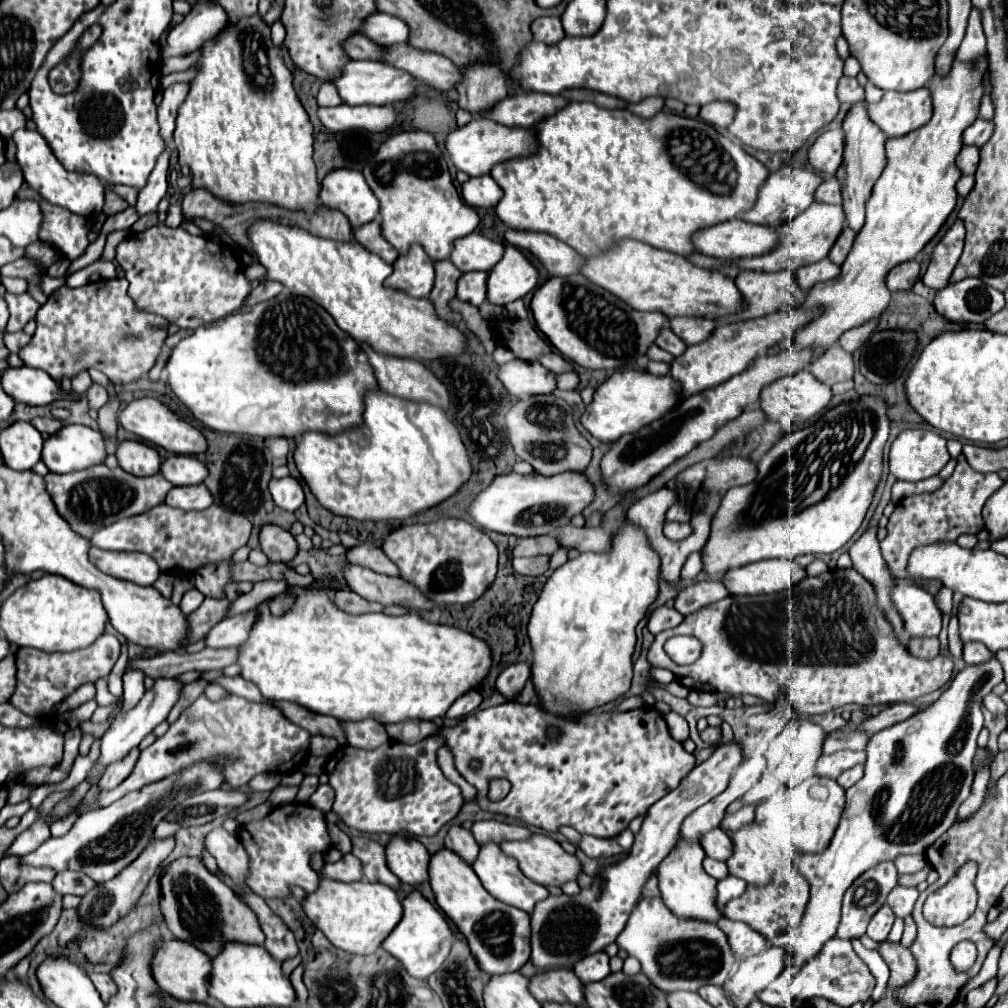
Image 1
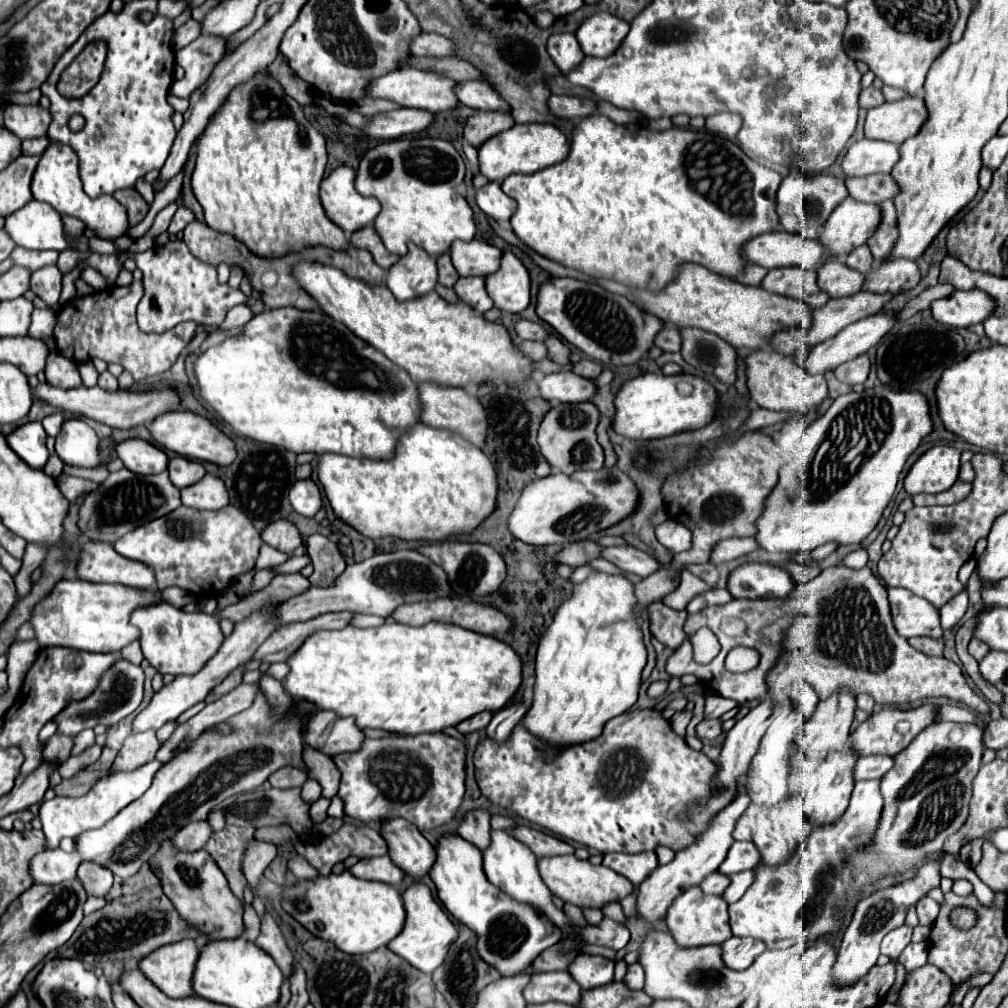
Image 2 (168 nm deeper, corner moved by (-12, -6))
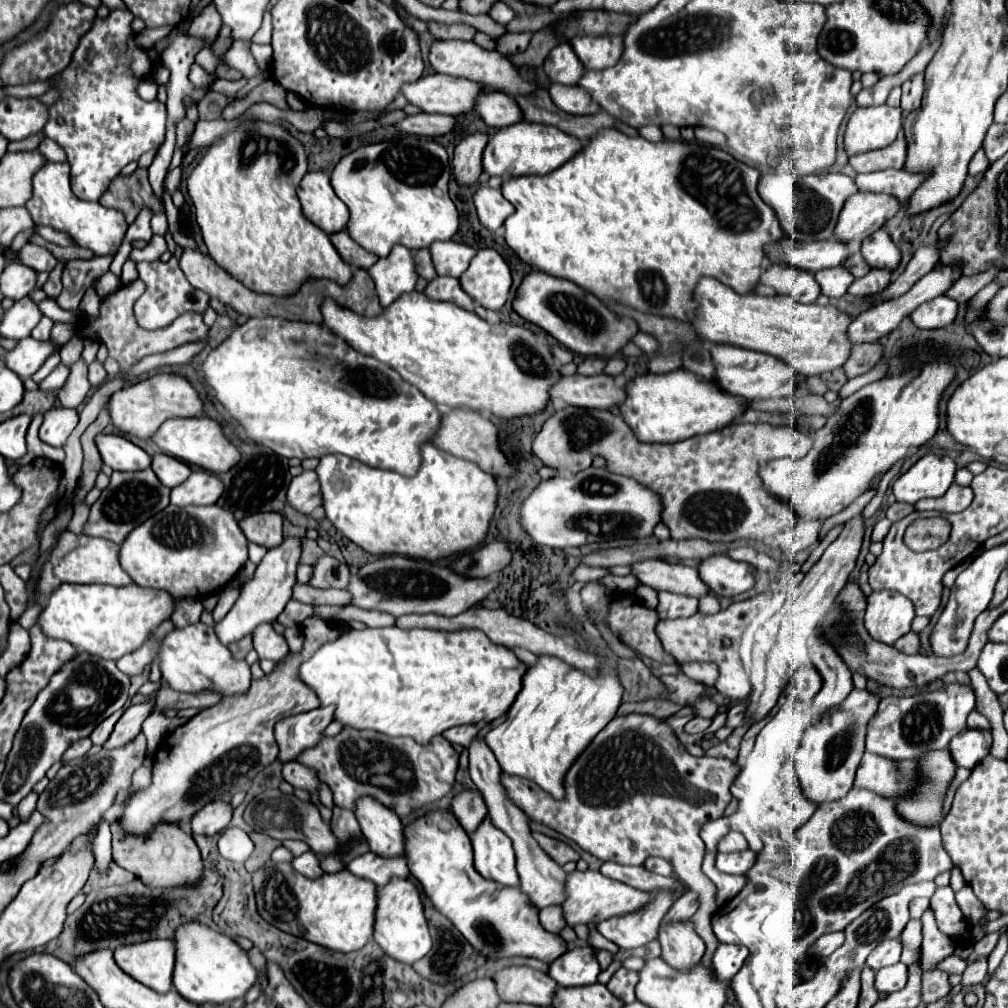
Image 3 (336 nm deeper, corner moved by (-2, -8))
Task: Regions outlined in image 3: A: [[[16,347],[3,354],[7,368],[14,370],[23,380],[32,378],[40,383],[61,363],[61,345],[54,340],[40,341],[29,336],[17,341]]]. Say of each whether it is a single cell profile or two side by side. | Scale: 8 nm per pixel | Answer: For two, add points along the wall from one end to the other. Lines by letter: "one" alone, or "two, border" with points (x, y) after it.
A: two, border (49, 339), (57, 349), (32, 377)

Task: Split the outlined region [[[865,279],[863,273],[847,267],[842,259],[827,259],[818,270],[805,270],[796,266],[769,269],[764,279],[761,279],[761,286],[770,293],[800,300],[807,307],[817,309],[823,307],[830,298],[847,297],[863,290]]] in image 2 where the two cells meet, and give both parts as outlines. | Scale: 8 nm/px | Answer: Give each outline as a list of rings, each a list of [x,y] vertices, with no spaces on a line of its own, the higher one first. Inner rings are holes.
[[[842,259],[822,263],[817,273],[818,288],[830,298],[847,297],[863,290],[866,276],[860,271],[847,267]]]
[[[796,266],[769,269],[761,279],[761,286],[770,293],[800,300],[811,309],[823,307],[830,300],[830,296],[818,288],[816,270]]]

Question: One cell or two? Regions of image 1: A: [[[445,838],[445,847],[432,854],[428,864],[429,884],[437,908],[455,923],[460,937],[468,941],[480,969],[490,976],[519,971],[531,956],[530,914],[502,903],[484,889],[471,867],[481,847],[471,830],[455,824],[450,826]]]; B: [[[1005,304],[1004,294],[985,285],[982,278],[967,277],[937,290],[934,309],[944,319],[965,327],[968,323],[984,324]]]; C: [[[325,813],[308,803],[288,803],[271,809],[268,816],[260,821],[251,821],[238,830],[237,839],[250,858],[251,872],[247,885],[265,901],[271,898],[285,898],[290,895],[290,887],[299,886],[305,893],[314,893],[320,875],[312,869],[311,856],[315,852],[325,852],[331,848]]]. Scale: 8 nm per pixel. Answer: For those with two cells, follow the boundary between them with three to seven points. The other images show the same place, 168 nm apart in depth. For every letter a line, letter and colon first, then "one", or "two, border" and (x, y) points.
A: two, border (445, 847), (461, 856), (471, 865)
B: one
C: one

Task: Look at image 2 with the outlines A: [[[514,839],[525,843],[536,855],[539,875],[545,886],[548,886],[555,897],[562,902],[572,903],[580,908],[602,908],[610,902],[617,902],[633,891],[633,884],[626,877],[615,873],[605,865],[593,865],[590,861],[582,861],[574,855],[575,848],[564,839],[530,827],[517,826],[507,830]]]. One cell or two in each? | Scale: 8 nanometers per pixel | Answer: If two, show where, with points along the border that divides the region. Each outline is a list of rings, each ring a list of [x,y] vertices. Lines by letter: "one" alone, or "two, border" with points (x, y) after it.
A: two, border (573, 854), (554, 854), (537, 858)

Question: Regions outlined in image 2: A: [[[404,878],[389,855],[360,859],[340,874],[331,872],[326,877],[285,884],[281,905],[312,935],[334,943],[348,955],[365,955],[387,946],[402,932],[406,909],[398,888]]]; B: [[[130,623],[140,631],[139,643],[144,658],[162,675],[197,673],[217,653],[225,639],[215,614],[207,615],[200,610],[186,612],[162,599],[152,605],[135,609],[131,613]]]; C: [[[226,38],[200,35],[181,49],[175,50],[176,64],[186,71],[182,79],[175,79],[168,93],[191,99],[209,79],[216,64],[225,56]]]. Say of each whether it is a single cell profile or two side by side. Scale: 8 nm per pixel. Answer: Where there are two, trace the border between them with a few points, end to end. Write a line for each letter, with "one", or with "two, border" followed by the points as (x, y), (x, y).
A: two, border (346, 870), (349, 870), (359, 878), (380, 881), (398, 887)
B: one
C: one

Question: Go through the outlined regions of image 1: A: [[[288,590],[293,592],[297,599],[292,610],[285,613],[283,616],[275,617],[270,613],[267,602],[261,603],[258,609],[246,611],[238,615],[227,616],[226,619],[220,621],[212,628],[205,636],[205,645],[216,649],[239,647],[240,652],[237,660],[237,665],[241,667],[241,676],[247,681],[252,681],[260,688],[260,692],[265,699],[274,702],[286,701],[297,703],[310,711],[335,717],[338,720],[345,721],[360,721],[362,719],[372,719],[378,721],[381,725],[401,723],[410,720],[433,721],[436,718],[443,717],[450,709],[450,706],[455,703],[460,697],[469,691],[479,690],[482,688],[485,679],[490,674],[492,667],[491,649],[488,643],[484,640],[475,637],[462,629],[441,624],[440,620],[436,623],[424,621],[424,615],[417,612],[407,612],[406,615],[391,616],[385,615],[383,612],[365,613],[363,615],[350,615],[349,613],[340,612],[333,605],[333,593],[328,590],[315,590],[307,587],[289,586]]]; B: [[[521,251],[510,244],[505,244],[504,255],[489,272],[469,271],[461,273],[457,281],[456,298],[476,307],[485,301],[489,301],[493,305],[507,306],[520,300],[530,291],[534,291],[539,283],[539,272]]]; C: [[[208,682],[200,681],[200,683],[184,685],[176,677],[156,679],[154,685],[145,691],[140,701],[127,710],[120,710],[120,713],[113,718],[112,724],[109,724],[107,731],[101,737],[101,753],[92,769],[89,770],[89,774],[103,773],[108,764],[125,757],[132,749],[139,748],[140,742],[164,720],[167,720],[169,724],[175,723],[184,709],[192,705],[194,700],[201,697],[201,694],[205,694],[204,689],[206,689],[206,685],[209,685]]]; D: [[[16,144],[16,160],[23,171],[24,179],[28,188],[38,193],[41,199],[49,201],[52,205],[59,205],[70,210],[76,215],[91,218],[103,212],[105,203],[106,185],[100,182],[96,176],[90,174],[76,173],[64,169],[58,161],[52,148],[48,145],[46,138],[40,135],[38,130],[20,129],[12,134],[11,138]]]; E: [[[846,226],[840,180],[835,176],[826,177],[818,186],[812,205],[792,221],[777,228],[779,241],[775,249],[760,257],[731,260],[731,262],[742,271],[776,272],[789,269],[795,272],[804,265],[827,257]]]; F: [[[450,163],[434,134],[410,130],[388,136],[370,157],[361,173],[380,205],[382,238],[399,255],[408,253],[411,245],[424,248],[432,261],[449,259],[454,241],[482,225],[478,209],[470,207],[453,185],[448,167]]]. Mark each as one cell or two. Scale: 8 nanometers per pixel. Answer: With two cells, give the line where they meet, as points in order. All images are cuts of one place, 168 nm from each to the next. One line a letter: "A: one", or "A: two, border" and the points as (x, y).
A: two, border (258, 609), (257, 618), (249, 630), (248, 637), (238, 646)
B: two, border (487, 272), (485, 279), (487, 300)
C: two, border (185, 685), (181, 690), (178, 700), (169, 710), (167, 719)
D: one
E: two, border (815, 200), (829, 203), (842, 204)
F: one

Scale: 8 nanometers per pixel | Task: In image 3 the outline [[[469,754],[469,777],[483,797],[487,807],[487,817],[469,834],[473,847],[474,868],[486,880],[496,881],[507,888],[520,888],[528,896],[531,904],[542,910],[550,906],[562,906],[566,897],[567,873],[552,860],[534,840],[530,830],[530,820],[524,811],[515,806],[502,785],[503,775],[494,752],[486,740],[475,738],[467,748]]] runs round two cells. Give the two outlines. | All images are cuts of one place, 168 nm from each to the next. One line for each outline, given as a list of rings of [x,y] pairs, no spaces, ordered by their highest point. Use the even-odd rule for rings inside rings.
[[[479,737],[475,738],[475,741],[469,745],[467,750],[469,754],[469,777],[483,797],[487,807],[487,816],[490,817],[492,824],[496,828],[510,837],[513,843],[520,890],[525,896],[529,897],[531,904],[535,905],[539,910],[550,906],[562,906],[566,897],[567,873],[534,840],[528,816],[525,815],[522,809],[515,806],[510,797],[508,797],[507,791],[501,782],[503,773],[500,770],[498,761],[496,761],[494,752],[488,747],[486,740]]]
[[[488,816],[469,837],[476,871],[486,880],[507,888],[519,888],[517,861],[510,837],[496,828]]]

